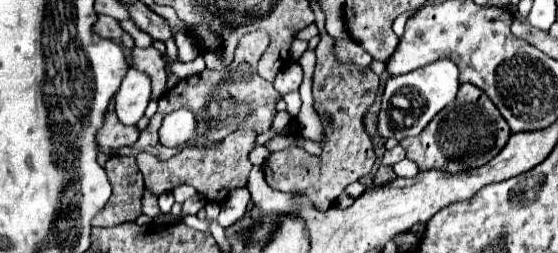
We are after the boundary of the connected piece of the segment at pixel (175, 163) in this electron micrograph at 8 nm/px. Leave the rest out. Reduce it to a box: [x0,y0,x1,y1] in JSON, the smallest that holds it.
[136,127,258,203]

